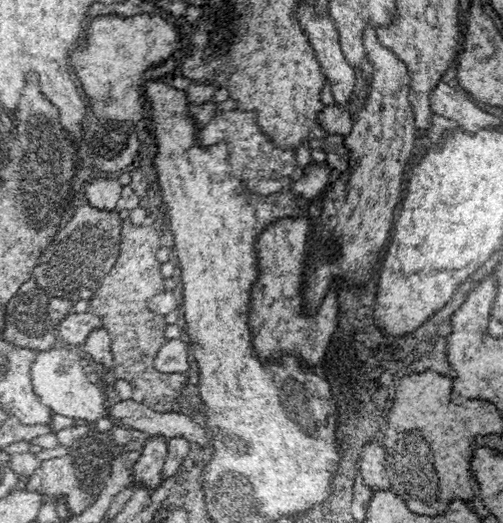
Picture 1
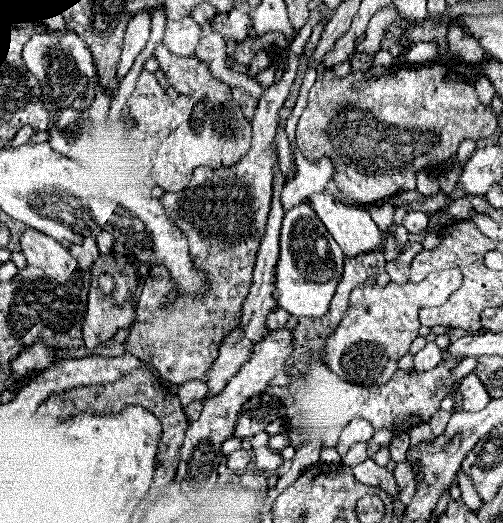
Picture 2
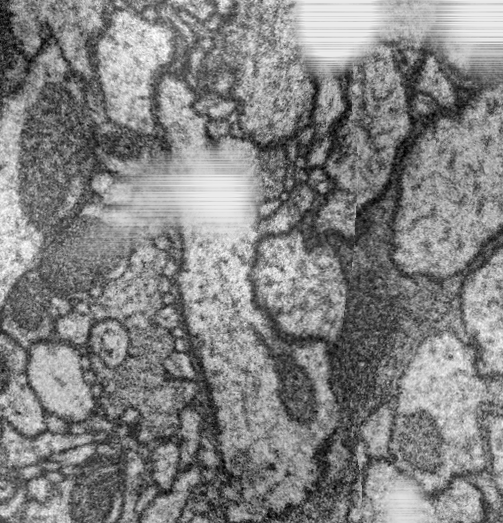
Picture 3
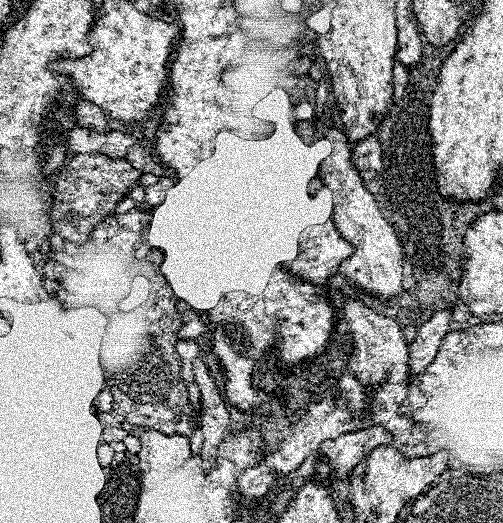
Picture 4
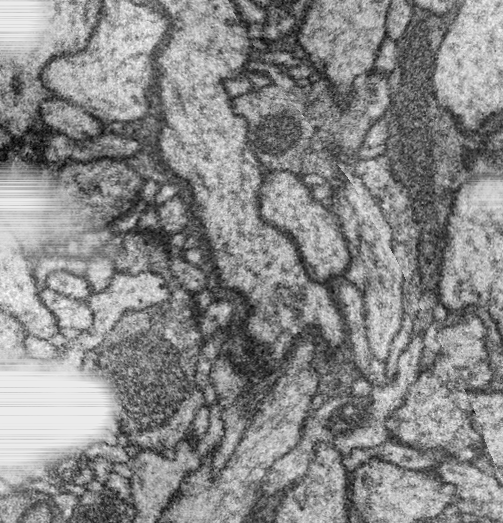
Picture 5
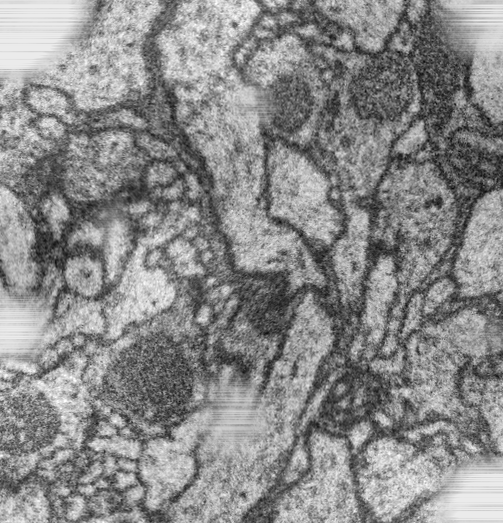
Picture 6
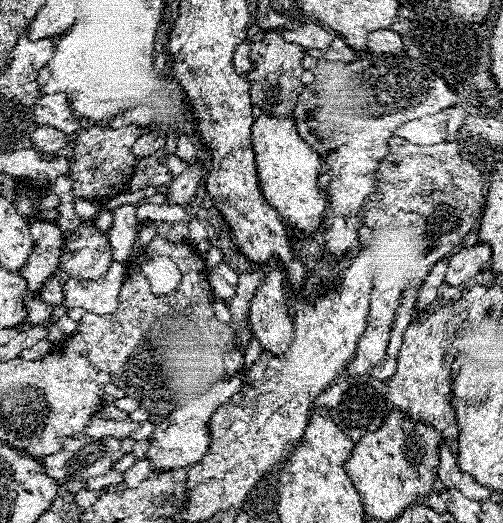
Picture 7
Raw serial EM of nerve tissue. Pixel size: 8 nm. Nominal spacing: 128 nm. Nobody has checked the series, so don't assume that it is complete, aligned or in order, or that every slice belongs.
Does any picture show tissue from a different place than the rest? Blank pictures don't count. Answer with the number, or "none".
2

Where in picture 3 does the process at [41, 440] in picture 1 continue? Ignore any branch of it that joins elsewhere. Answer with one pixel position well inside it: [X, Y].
[74, 457]

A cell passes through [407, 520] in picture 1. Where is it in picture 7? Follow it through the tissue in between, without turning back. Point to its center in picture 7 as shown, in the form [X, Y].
[384, 472]

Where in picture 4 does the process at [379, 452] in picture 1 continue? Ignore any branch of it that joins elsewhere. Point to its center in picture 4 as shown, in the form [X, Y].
[422, 350]

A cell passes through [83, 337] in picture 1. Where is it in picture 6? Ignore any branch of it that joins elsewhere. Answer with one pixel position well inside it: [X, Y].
[71, 315]

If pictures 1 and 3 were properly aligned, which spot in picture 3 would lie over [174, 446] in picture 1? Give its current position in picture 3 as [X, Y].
[184, 463]

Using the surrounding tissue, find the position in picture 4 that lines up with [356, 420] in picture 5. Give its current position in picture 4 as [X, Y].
[350, 406]

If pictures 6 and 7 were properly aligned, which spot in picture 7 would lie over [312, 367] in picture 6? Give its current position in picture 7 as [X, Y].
[312, 385]

